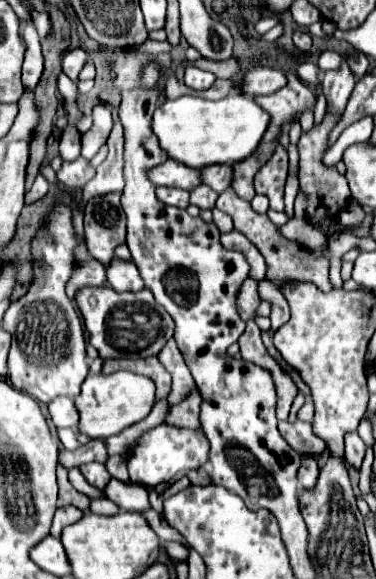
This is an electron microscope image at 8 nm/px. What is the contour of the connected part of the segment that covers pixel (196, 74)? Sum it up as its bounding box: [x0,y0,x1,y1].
[183,66,215,90]

